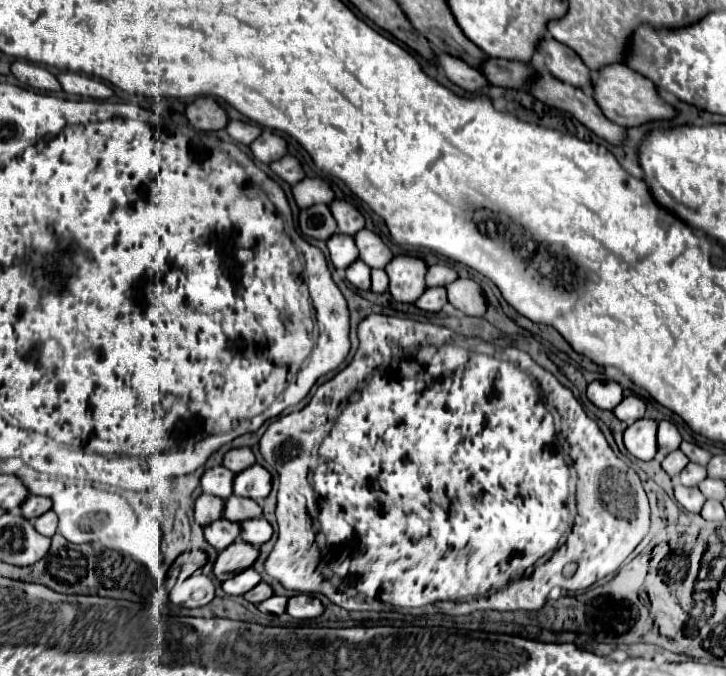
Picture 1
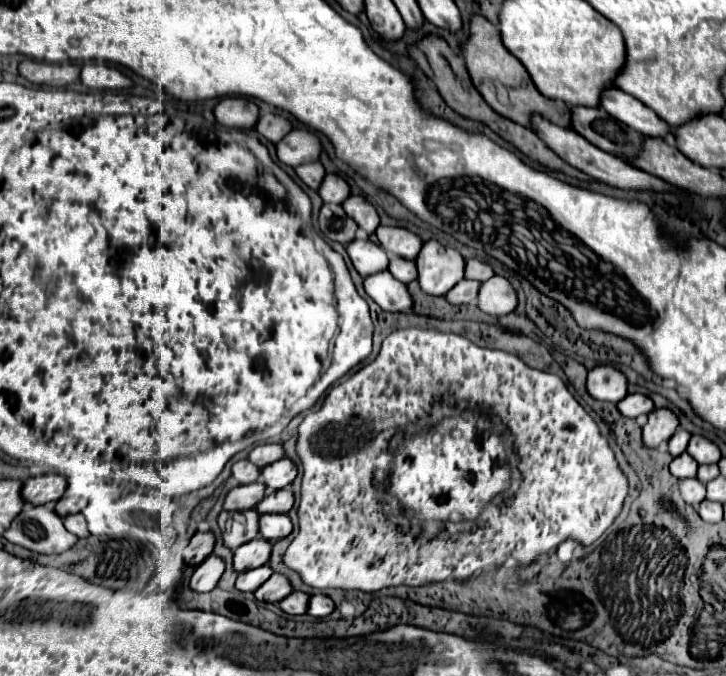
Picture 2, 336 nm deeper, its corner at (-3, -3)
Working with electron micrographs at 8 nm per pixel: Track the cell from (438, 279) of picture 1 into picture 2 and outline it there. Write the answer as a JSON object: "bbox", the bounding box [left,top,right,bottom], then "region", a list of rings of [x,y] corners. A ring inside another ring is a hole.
{"bbox":[464,259,494,281],"region":[[[470,259],[466,261],[466,269],[464,269],[464,279],[476,279],[476,281],[486,281],[490,279],[494,273],[492,273],[492,267],[488,263],[482,263],[478,259]]]}

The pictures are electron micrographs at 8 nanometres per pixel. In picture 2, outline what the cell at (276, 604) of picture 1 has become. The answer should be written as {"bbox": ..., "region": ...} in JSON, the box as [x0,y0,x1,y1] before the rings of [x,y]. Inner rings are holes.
{"bbox":[278,591,308,615],"region":[[[294,591],[294,593],[290,593],[286,599],[282,599],[280,603],[278,603],[278,607],[284,611],[284,613],[288,613],[288,615],[304,615],[306,613],[306,607],[308,607],[308,595],[306,593],[298,593],[298,591]]]}

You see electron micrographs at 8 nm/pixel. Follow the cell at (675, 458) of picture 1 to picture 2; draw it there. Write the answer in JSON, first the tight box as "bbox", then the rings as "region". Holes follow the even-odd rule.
{"bbox":[670,453,698,479],"region":[[[682,453],[682,455],[674,457],[672,463],[670,463],[670,473],[672,473],[676,479],[696,477],[696,469],[698,469],[698,463],[696,463],[688,453]]]}

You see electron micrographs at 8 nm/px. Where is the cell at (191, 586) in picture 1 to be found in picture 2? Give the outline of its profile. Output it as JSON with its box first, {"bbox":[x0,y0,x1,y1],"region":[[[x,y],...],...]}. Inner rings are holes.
{"bbox":[190,555,224,593],"region":[[[210,555],[194,571],[194,575],[190,579],[190,589],[196,593],[210,593],[218,585],[222,573],[224,573],[224,561],[216,555]]]}

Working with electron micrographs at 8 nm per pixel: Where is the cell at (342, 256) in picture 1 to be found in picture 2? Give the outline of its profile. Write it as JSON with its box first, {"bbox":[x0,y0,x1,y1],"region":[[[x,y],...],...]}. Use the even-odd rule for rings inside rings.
{"bbox":[346,239,388,277],"region":[[[354,239],[346,247],[352,265],[362,277],[378,273],[388,267],[388,255],[382,251],[380,245],[372,243],[370,239]]]}

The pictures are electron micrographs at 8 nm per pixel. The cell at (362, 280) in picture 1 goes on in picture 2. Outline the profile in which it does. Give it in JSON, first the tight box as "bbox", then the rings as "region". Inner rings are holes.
{"bbox":[364,271,410,311],"region":[[[388,271],[374,273],[364,279],[366,293],[384,309],[384,311],[410,311],[410,295],[404,283],[398,283]]]}

